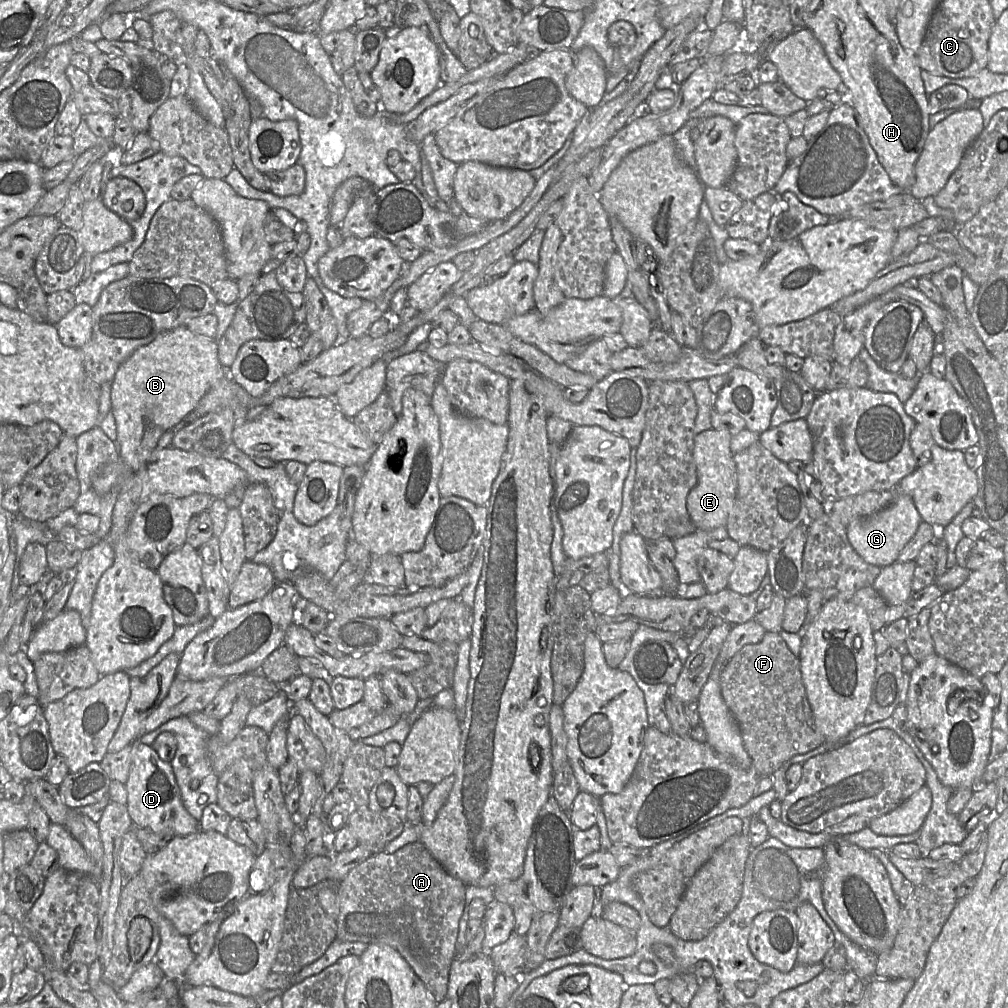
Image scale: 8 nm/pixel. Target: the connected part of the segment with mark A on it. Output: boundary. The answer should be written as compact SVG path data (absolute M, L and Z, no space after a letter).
M420 842L409 843L395 853L372 854L352 869L337 887L339 915L337 939L345 942L386 944L397 950L426 986L436 1003L448 996L449 971L457 954L459 922L463 915L466 886L451 875Z

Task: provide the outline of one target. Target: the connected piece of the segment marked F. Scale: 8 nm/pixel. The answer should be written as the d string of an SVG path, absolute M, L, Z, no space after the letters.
M766 632L759 643L745 645L723 667L720 677L722 698L737 722L743 747L760 777L772 776L793 756L807 753L823 743L802 681L800 661L788 648L780 633Z

